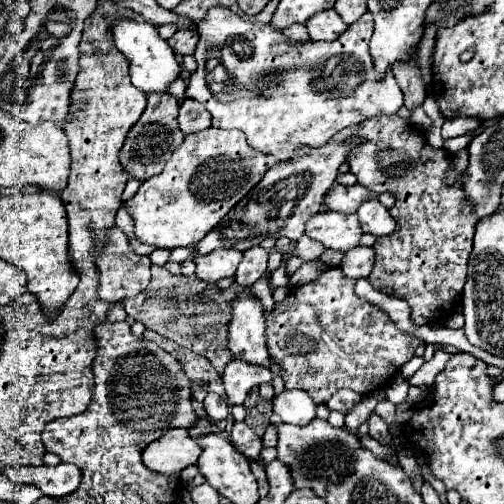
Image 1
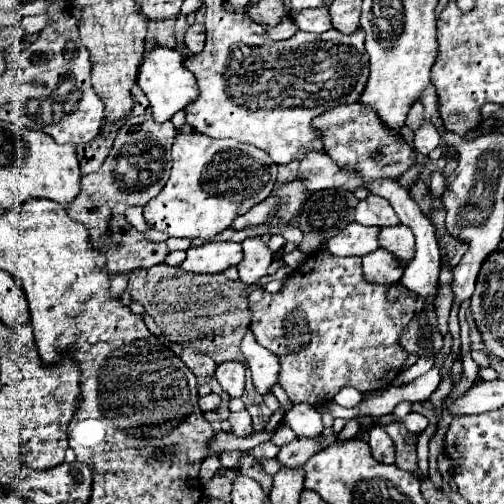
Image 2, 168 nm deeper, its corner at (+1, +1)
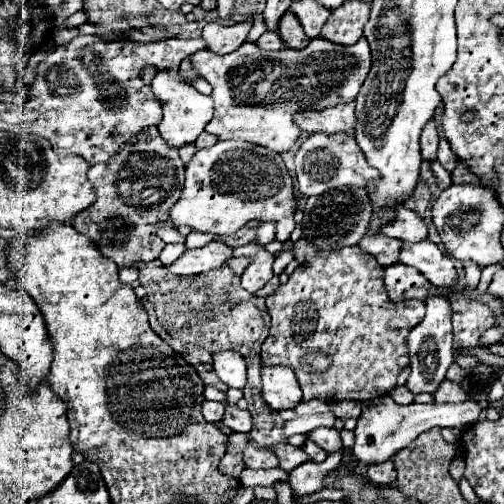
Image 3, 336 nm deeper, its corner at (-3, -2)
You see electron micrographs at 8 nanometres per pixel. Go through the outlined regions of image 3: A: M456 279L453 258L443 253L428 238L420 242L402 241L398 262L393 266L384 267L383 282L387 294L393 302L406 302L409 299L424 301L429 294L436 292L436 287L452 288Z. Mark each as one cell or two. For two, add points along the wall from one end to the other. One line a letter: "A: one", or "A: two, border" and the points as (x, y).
A: two, border (398, 262), (400, 261), (416, 268), (435, 287)

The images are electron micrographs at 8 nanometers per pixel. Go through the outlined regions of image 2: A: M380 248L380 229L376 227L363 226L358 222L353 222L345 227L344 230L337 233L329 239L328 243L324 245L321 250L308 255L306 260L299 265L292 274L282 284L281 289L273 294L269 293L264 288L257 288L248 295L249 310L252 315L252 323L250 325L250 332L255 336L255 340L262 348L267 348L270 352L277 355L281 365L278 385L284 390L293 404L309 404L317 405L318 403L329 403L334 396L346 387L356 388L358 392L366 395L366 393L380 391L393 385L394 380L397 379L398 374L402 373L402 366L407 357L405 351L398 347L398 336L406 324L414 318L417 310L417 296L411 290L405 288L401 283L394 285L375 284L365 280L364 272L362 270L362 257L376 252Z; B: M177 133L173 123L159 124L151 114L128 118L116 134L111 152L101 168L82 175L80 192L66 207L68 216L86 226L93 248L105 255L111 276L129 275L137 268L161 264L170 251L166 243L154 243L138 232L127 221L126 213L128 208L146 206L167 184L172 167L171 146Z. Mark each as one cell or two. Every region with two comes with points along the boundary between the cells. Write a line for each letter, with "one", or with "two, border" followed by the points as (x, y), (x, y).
A: two, border (323, 248), (327, 248), (334, 255), (361, 257)
B: one

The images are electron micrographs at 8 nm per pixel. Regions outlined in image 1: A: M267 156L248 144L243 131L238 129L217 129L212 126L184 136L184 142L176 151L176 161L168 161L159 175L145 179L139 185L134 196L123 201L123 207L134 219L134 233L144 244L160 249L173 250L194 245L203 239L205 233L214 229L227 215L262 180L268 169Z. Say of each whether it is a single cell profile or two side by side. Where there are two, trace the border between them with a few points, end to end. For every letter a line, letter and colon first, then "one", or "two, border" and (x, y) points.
A: one

